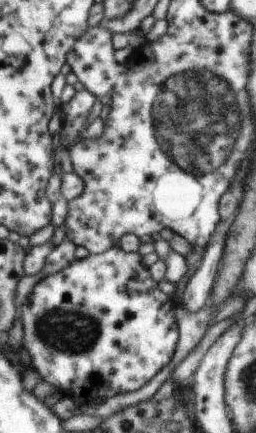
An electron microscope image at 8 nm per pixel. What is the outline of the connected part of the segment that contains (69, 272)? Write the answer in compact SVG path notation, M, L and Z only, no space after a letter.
M115 246L105 253L91 253L83 259L76 259L66 270L62 270L58 274L48 275L40 281L22 306L21 316L25 331L24 349L30 352L34 369L39 372L43 380L62 389L65 393L73 392L74 398L81 398L81 404L100 404L100 402L106 402L106 400L119 394L136 392L140 388L144 388L148 382L152 382L174 360L181 339L179 324L179 310L181 308L172 296L162 292L160 282L154 280L149 267L144 266L143 257L139 251L126 252L124 248Z

